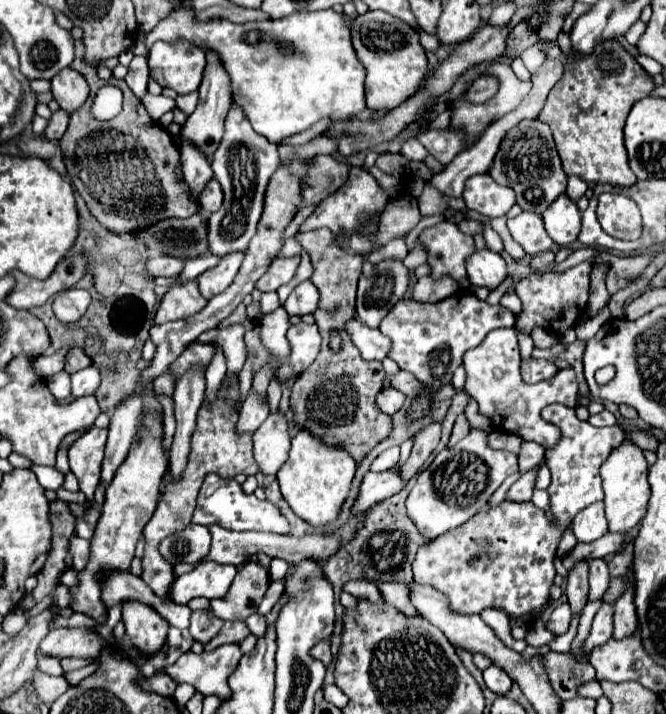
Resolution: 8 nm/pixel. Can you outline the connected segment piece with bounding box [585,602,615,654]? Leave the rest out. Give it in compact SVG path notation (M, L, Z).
M603 602L603 604L601 604L601 608L599 608L595 620L593 620L591 636L589 636L589 640L585 642L585 652L587 652L587 654L591 652L591 648L595 648L595 646L599 646L599 644L605 644L605 642L611 638L611 634L613 634L613 626L611 626L613 608L615 608L615 606L609 604L609 602Z

